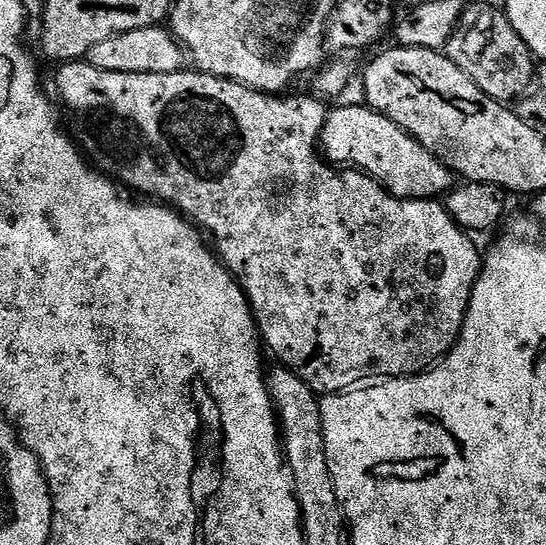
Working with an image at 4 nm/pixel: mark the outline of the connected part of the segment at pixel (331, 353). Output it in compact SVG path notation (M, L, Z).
M86 59L59 64L57 69L58 74L54 77L54 89L59 97L57 100L60 105L62 100L61 108L70 112L69 128L81 152L119 186L127 185L128 188L143 193L146 196L143 198L177 211L209 238L218 260L245 291L246 300L250 302L250 310L254 313L258 336L269 356L271 353L278 360L275 362L279 366L291 369L315 395L344 393L375 379L414 377L441 361L458 342L466 318L466 309L470 306L470 296L478 281L478 274L482 272L484 260L483 254L478 254L478 249L474 246L475 238L460 228L448 215L445 204L434 199L403 201L400 197L393 197L379 181L373 181L367 173L360 173L357 169L349 167L341 169L320 159L320 138L328 109L327 106L322 106L325 104L319 98L313 95L286 97L290 95L260 93L257 89L241 85L238 81L229 81L197 71L100 71L100 67L90 64Z

